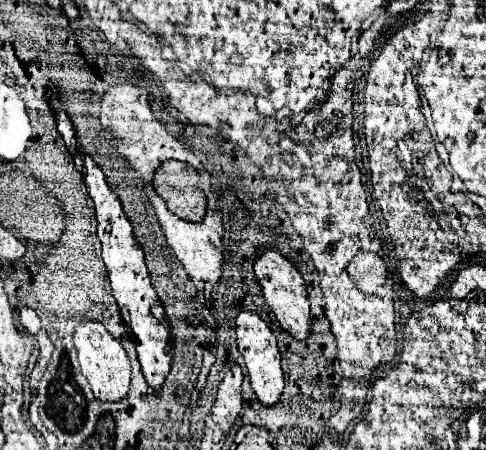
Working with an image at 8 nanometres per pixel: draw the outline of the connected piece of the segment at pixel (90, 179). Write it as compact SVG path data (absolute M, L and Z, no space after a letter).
M50 99L50 105L52 105L54 113L56 113L58 133L62 135L62 139L66 143L66 149L74 157L76 169L82 173L82 179L84 179L86 189L88 189L88 195L94 201L97 235L102 244L102 258L108 271L112 295L118 301L118 307L120 309L126 307L128 313L130 313L130 331L132 331L132 335L136 339L140 367L142 367L144 377L150 383L150 387L158 389L162 385L162 381L166 379L166 375L170 371L170 363L172 363L172 357L166 353L166 347L170 343L170 325L168 325L168 319L164 315L164 309L156 309L160 305L160 301L158 301L158 295L156 295L156 291L154 291L154 287L152 287L152 283L148 279L148 267L144 263L144 253L142 253L136 237L132 235L132 225L128 217L126 217L126 213L124 213L124 207L122 207L120 199L112 193L110 185L106 183L104 173L94 163L94 159L84 153L84 149L82 149L82 145L80 145L80 141L76 137L76 131L74 131L72 123L70 123L66 111L64 111L62 101Z

